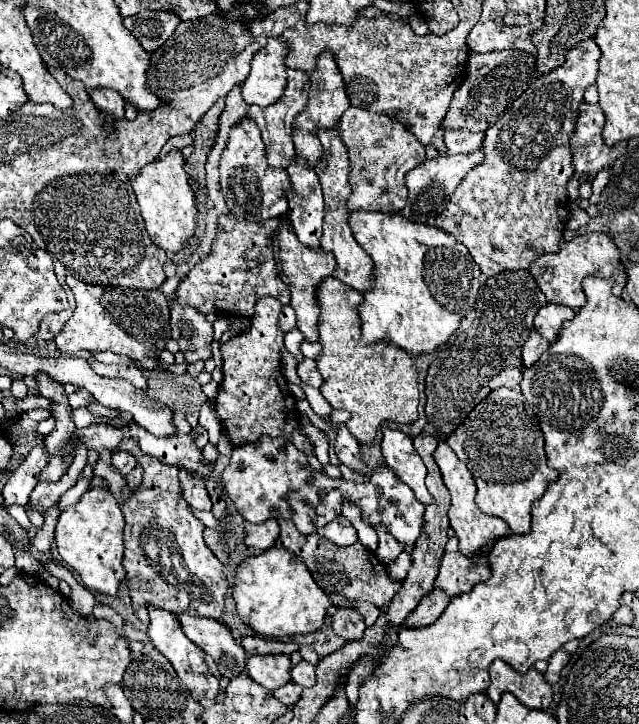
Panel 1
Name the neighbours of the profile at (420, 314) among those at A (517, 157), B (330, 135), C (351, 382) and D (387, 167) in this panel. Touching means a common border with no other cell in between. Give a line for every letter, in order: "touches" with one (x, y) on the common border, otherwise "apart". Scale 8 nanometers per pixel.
A: touches (463, 245)
B: touches (363, 249)
C: touches (375, 342)
D: touches (374, 210)

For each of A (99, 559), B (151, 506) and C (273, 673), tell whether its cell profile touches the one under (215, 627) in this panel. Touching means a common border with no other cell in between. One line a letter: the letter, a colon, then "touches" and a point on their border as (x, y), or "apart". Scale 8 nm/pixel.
A: apart
B: touches (199, 616)
C: touches (246, 663)

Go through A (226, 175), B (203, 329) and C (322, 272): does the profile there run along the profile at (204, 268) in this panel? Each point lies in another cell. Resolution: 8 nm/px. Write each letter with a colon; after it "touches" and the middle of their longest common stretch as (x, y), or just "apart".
A: touches (251, 220)
B: touches (189, 305)
C: touches (276, 263)

